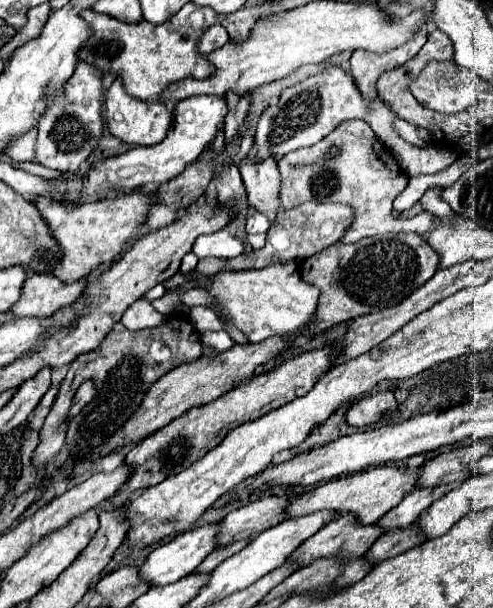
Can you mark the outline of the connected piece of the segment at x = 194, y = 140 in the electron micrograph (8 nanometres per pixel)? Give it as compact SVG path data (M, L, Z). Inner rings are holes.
M199 95L199 97L187 97L179 101L173 109L171 129L167 131L167 137L161 143L153 147L131 147L125 153L107 157L107 159L99 159L89 167L87 175L83 177L65 173L63 179L51 179L51 183L55 183L57 187L65 191L65 195L55 201L61 201L69 209L73 209L81 205L81 201L93 195L99 195L99 199L103 199L107 191L135 191L135 189L145 187L147 183L161 185L177 177L191 161L195 161L201 155L205 147L209 147L209 143L213 143L215 133L225 121L225 115L227 115L227 103L223 97Z

